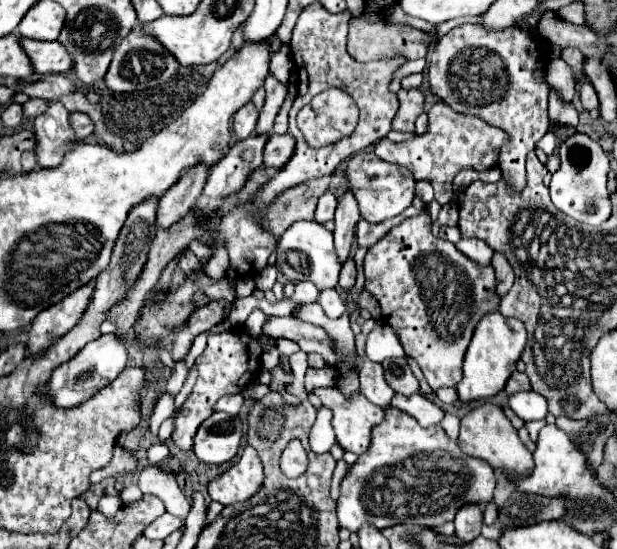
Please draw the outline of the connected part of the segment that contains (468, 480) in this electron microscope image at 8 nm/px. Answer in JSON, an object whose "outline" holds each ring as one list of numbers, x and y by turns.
{"outline":[[390,406,384,410,384,420,372,428,368,450,348,468,348,474,340,484,338,522,350,532,358,532,368,522,376,528,388,528,392,524,440,526,444,522,452,522,456,510,468,502,490,502,494,486,496,474,488,462,464,454,456,440,450,440,448,446,448,436,440,426,420,428,410,414]]}

